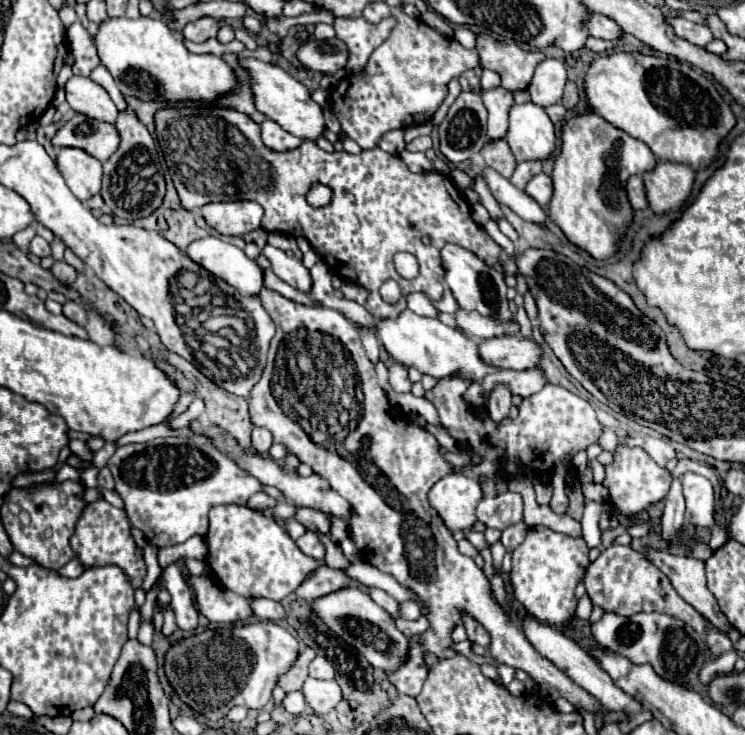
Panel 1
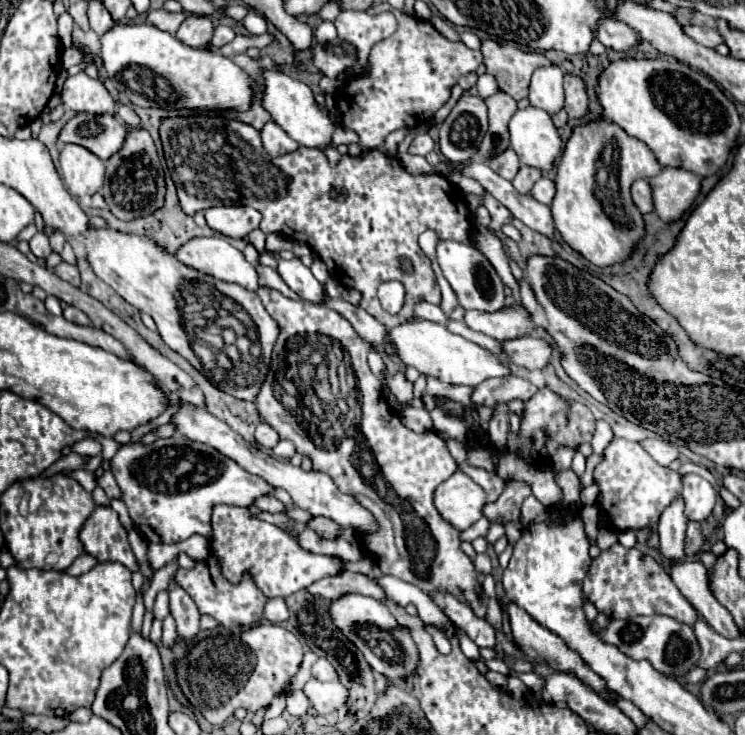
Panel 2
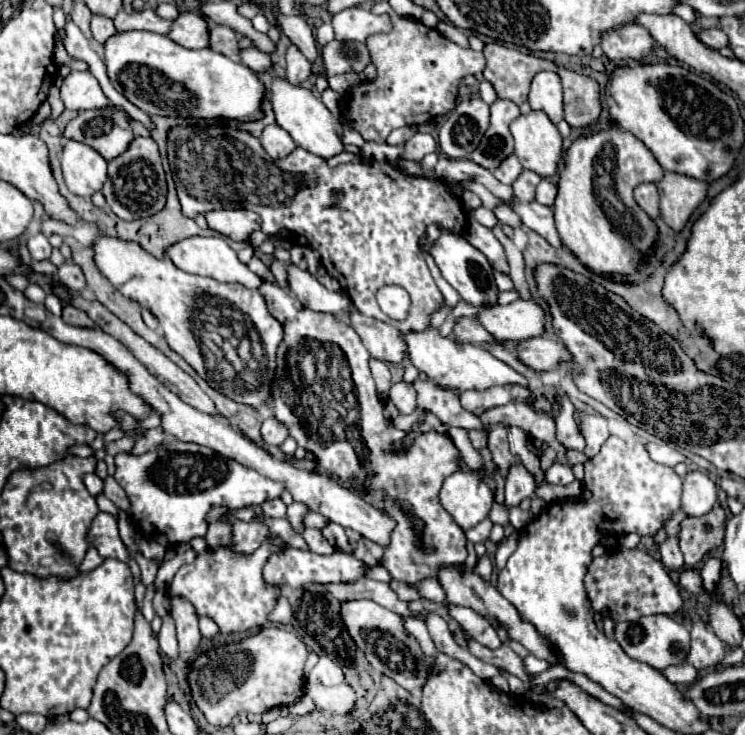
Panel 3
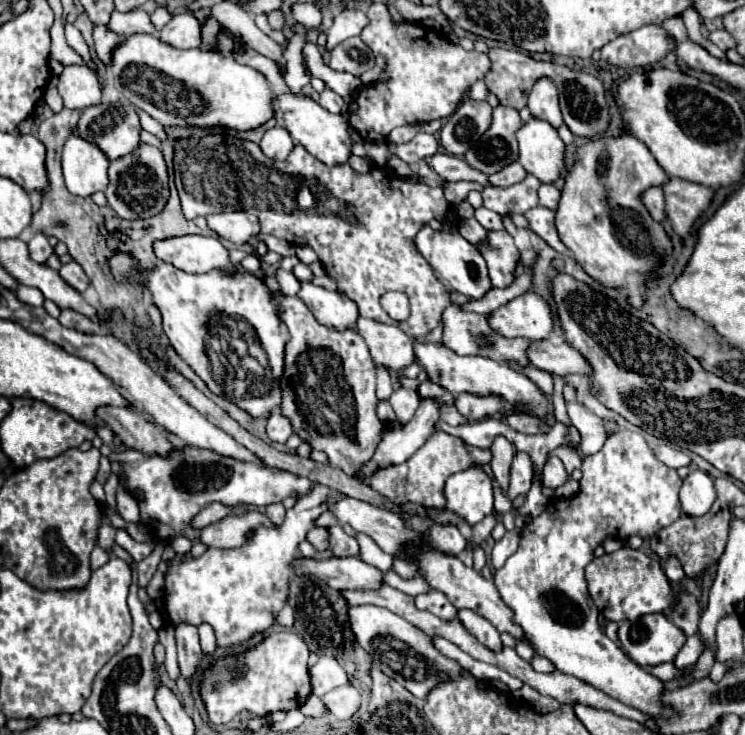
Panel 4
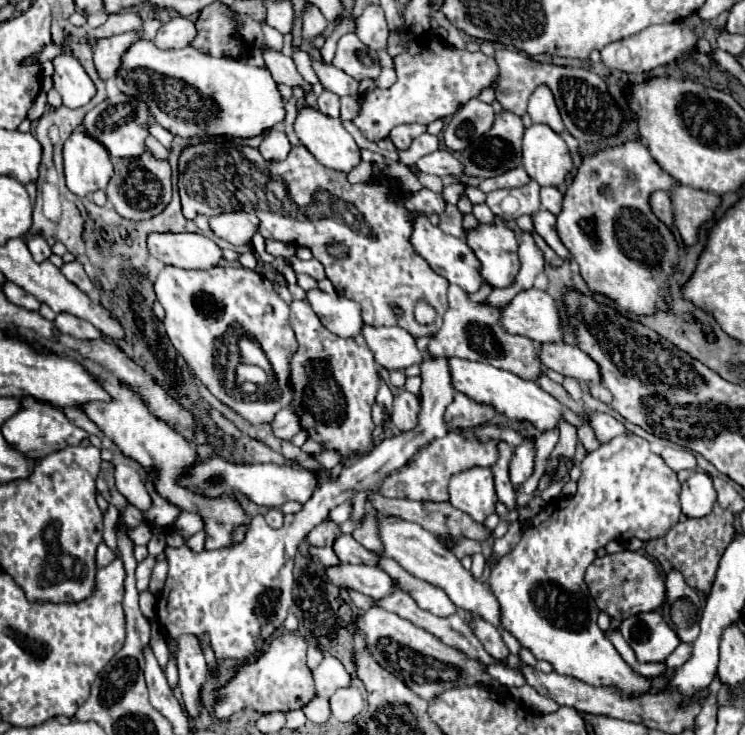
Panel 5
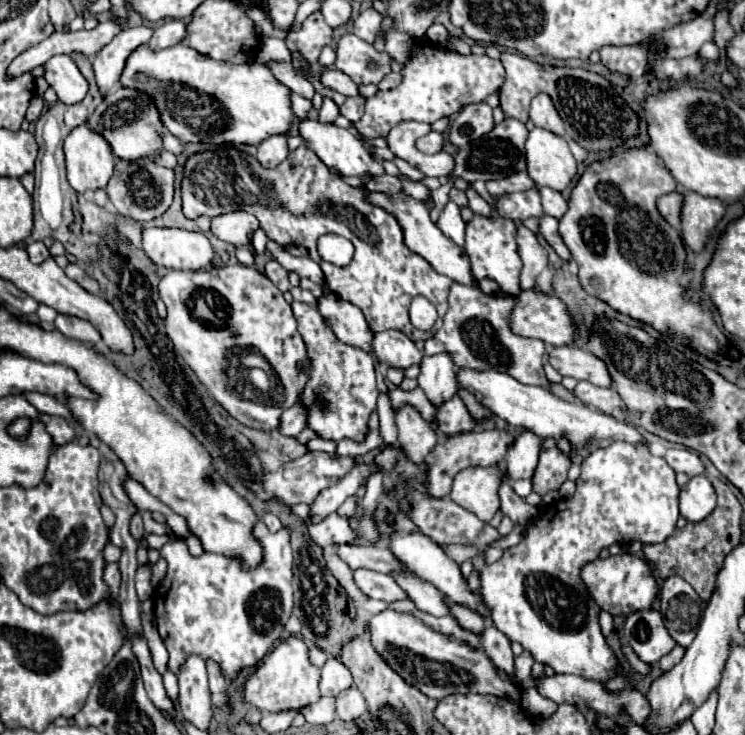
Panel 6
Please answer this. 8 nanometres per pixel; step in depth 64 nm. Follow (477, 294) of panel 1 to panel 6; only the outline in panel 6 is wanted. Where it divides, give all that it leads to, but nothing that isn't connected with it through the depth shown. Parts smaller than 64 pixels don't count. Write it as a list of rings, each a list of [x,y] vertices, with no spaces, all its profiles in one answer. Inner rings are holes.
[[[366,192],[366,202],[374,204],[374,206],[380,206],[386,212],[390,212],[398,220],[398,224],[400,224],[400,228],[404,232],[404,244],[412,252],[418,252],[422,258],[426,258],[436,272],[452,278],[454,282],[462,282],[462,284],[472,282],[472,270],[470,270],[470,260],[468,260],[466,252],[462,248],[458,248],[450,238],[446,238],[438,230],[438,226],[430,220],[428,208],[420,200],[414,200],[414,198],[406,196],[406,194],[390,196],[390,194],[382,194],[382,192]],[[450,248],[456,248],[452,256],[450,256]]]

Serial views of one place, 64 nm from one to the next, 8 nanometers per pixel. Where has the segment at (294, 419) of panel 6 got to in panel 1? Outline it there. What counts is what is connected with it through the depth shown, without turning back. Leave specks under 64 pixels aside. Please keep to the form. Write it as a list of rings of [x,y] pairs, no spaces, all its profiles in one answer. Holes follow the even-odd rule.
[[[254,428],[254,432],[252,432],[252,448],[256,452],[262,450],[262,454],[266,454],[272,444],[274,444],[274,438],[270,436],[270,432],[266,428]]]

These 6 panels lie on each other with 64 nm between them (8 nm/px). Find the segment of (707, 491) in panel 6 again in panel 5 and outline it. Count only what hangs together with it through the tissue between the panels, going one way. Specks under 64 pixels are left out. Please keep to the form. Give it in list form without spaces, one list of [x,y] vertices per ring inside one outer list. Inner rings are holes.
[[[692,472],[692,476],[682,484],[682,514],[688,518],[702,518],[712,512],[712,506],[716,502],[716,490],[712,486],[712,480],[704,472]]]

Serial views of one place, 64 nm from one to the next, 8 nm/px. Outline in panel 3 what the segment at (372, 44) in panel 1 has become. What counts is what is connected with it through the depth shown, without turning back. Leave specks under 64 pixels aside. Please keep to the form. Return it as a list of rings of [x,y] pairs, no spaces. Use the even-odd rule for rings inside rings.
[[[354,6],[346,8],[332,18],[334,38],[336,40],[358,40],[366,42],[370,34],[376,32],[388,32],[390,30],[390,18],[388,16],[376,16],[366,8]]]

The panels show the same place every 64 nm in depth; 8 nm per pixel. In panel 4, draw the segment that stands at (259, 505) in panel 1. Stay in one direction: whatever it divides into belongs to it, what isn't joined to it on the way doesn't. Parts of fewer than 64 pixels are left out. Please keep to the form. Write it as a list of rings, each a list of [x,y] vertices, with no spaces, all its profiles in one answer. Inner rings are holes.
[[[270,504],[270,506],[266,506],[266,516],[270,518],[270,522],[272,522],[274,526],[280,526],[280,524],[282,524],[284,514],[286,514],[286,510],[284,510],[282,504]]]

